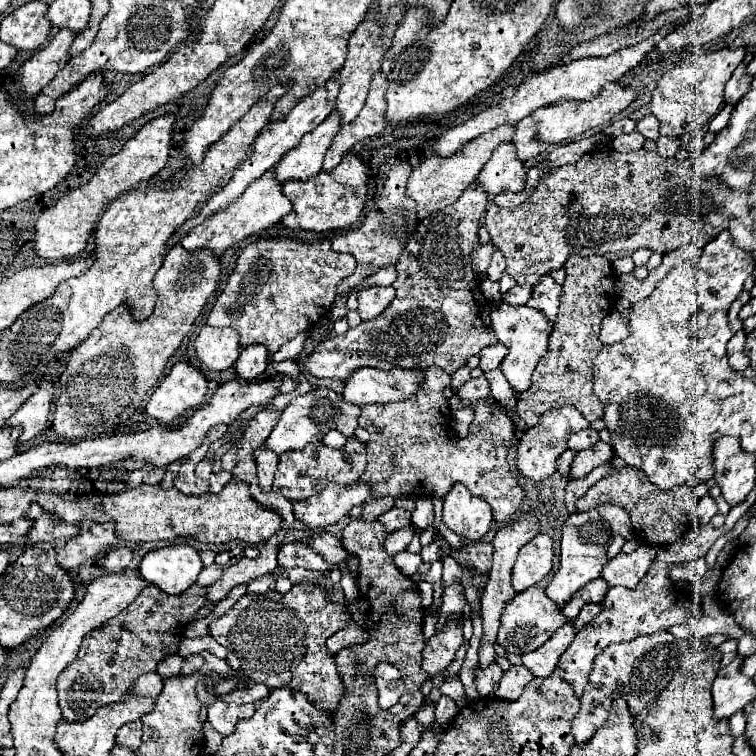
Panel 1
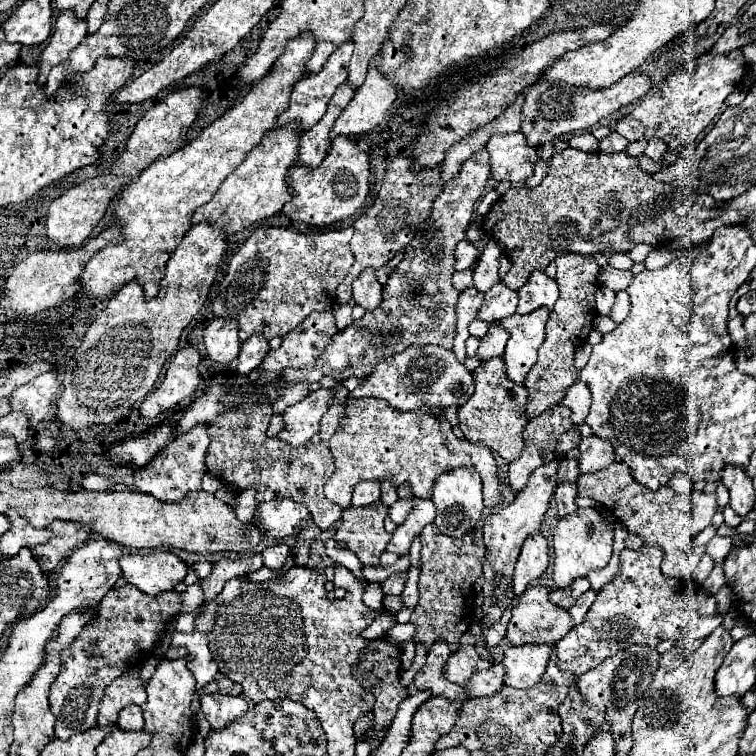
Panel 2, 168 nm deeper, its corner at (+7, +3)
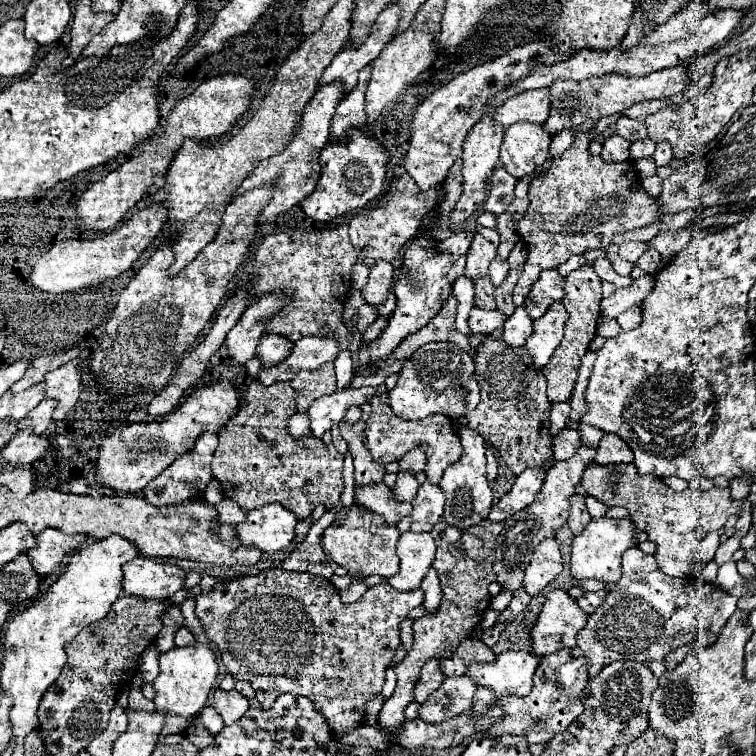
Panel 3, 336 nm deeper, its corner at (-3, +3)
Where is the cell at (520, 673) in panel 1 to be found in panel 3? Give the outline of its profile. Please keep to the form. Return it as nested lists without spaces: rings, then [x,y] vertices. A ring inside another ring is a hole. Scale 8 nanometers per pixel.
[[[466,675],[462,677],[446,677],[442,687],[432,693],[420,705],[420,719],[422,721],[444,721],[448,717],[456,717],[472,707],[476,685]]]

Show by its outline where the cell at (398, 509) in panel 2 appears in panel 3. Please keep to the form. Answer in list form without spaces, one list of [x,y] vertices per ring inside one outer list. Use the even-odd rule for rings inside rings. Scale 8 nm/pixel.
[[[424,483],[418,489],[418,495],[412,501],[412,531],[414,533],[428,533],[438,523],[444,511],[444,493],[438,485]]]

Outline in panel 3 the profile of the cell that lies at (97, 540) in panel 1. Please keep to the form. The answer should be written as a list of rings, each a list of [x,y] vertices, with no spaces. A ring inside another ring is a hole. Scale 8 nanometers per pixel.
[[[48,527],[36,535],[36,547],[28,551],[28,559],[40,577],[56,573],[62,565],[60,561],[68,553],[72,553],[84,539],[86,535],[66,535],[58,529]]]

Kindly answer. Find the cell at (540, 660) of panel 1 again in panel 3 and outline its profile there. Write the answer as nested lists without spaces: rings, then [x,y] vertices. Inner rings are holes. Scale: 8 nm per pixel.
[[[506,651],[496,655],[492,663],[476,663],[468,667],[468,677],[476,687],[490,689],[496,697],[524,697],[532,689],[532,675],[540,657],[524,651]]]

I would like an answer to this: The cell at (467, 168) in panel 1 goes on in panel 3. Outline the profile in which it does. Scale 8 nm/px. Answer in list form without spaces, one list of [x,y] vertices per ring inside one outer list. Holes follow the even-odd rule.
[[[532,89],[516,97],[510,97],[502,107],[498,107],[496,121],[502,123],[504,127],[522,121],[544,123],[548,119],[548,113],[550,113],[548,89]]]

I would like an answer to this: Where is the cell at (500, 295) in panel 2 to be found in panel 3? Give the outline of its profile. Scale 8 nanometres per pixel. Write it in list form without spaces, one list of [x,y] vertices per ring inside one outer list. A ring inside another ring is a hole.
[[[472,307],[472,313],[470,313],[470,319],[468,319],[468,327],[472,333],[482,333],[482,335],[488,335],[492,333],[494,329],[500,329],[504,325],[506,317],[504,313],[500,313],[498,309],[496,311],[486,311],[486,309],[478,309],[478,307]]]

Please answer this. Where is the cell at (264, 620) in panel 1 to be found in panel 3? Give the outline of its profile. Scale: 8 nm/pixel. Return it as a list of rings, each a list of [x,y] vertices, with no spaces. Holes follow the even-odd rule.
[[[268,569],[258,575],[238,577],[218,583],[212,591],[196,597],[196,617],[204,633],[216,643],[222,663],[236,681],[248,681],[256,689],[256,699],[262,709],[270,709],[282,693],[308,697],[336,733],[346,733],[364,723],[366,703],[382,691],[386,667],[400,645],[400,623],[408,611],[424,601],[424,591],[396,591],[388,583],[370,587],[356,603],[342,603],[334,585],[320,577],[300,571]]]

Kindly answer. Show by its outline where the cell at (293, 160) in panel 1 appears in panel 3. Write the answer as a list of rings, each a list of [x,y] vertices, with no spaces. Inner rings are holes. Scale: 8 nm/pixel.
[[[370,65],[366,69],[360,71],[360,79],[358,79],[358,85],[352,89],[352,93],[348,93],[342,103],[338,105],[336,109],[336,115],[332,119],[332,141],[336,139],[342,139],[348,129],[352,127],[360,127],[366,123],[366,113],[364,113],[364,95],[366,95],[366,85],[370,81]]]

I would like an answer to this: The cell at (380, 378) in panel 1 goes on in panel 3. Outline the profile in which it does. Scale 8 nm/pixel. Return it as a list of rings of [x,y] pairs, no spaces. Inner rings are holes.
[[[428,343],[420,347],[402,367],[398,385],[390,391],[392,411],[408,421],[424,419],[428,415],[446,415],[456,419],[470,409],[476,409],[480,401],[478,383],[474,379],[472,355],[452,343]]]

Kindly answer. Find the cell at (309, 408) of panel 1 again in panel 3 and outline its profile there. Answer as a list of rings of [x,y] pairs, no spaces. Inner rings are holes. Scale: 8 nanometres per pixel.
[[[348,387],[348,389],[316,399],[308,409],[308,417],[312,423],[312,435],[320,439],[326,431],[332,429],[332,425],[342,421],[348,407],[368,403],[374,393],[376,393],[374,387],[360,387],[360,389]]]

